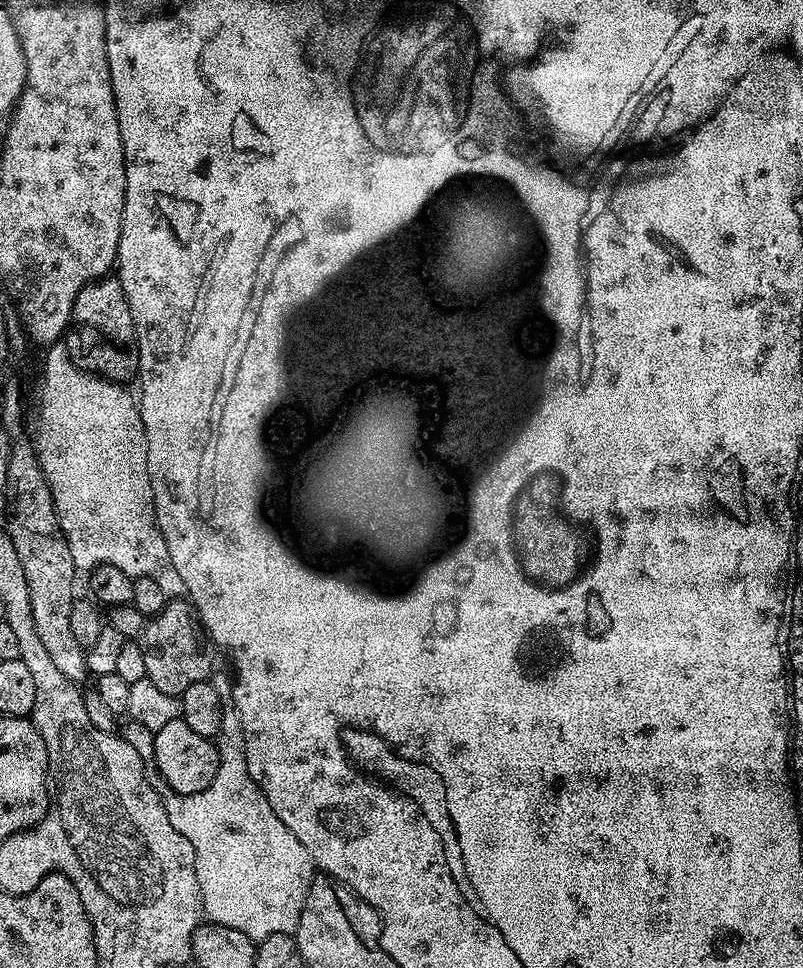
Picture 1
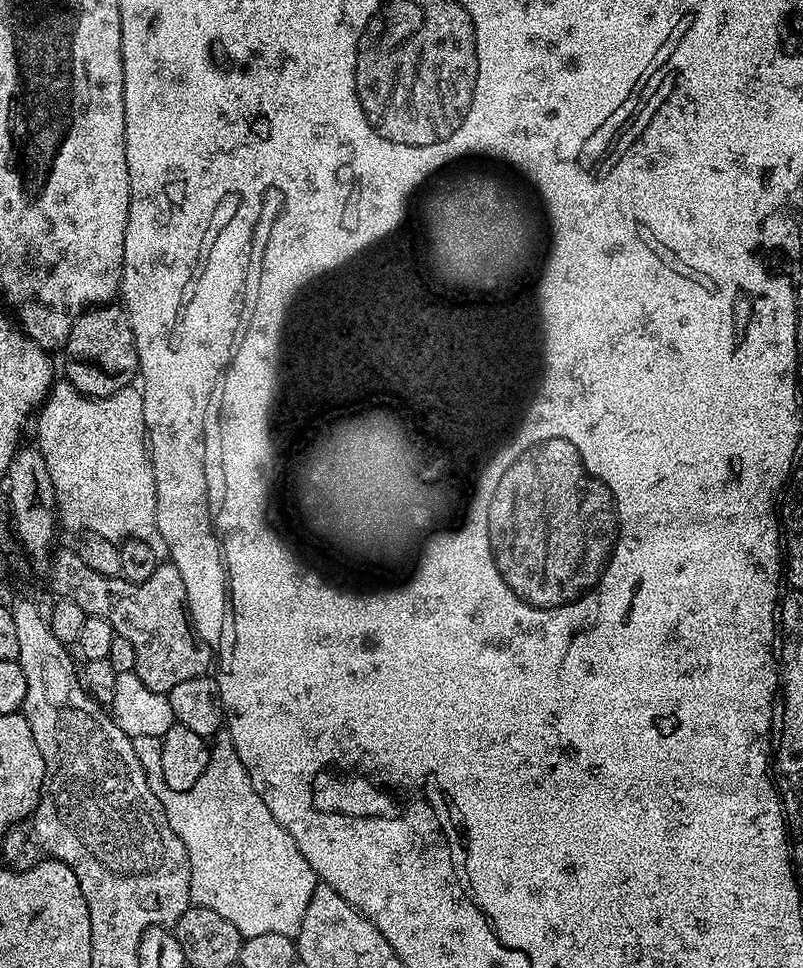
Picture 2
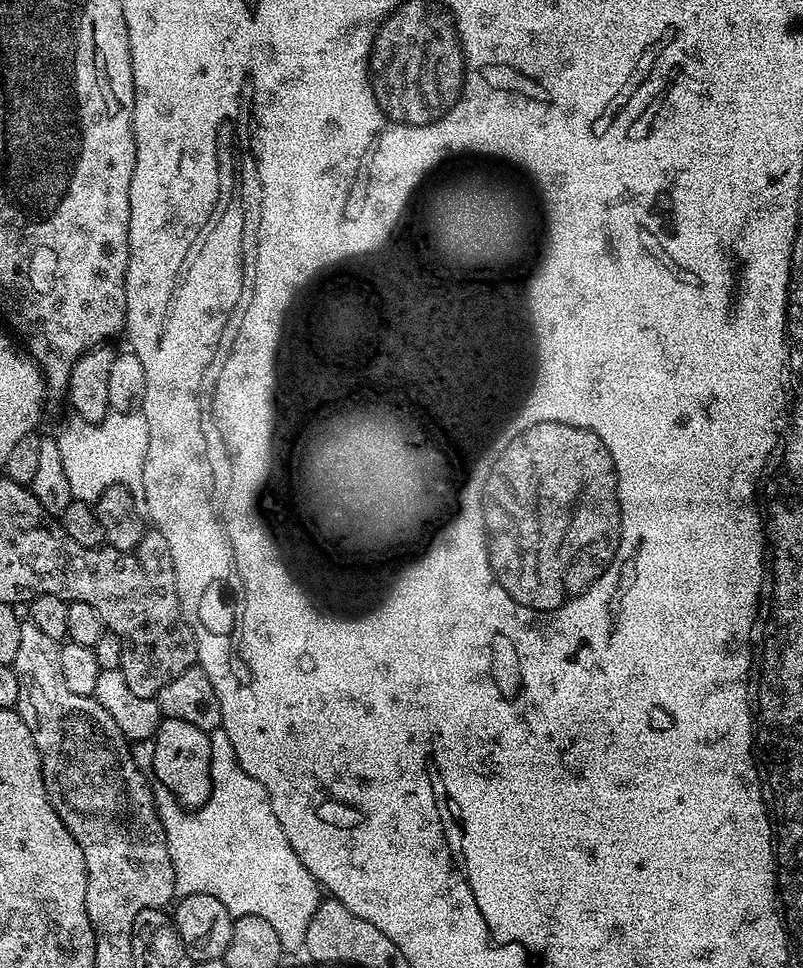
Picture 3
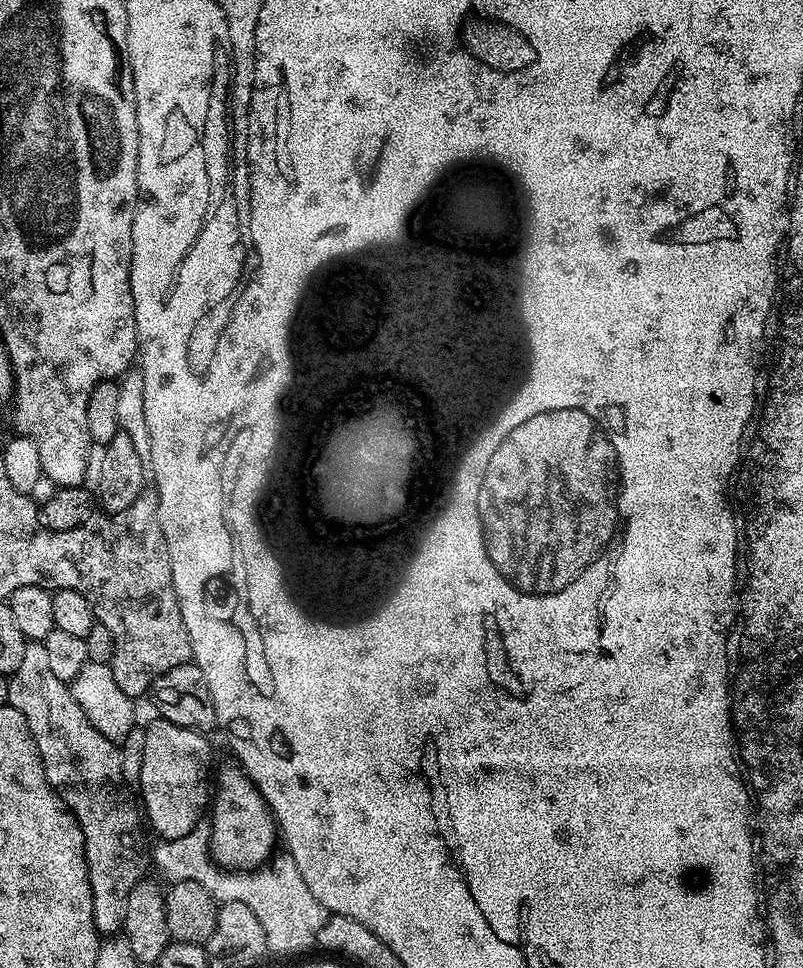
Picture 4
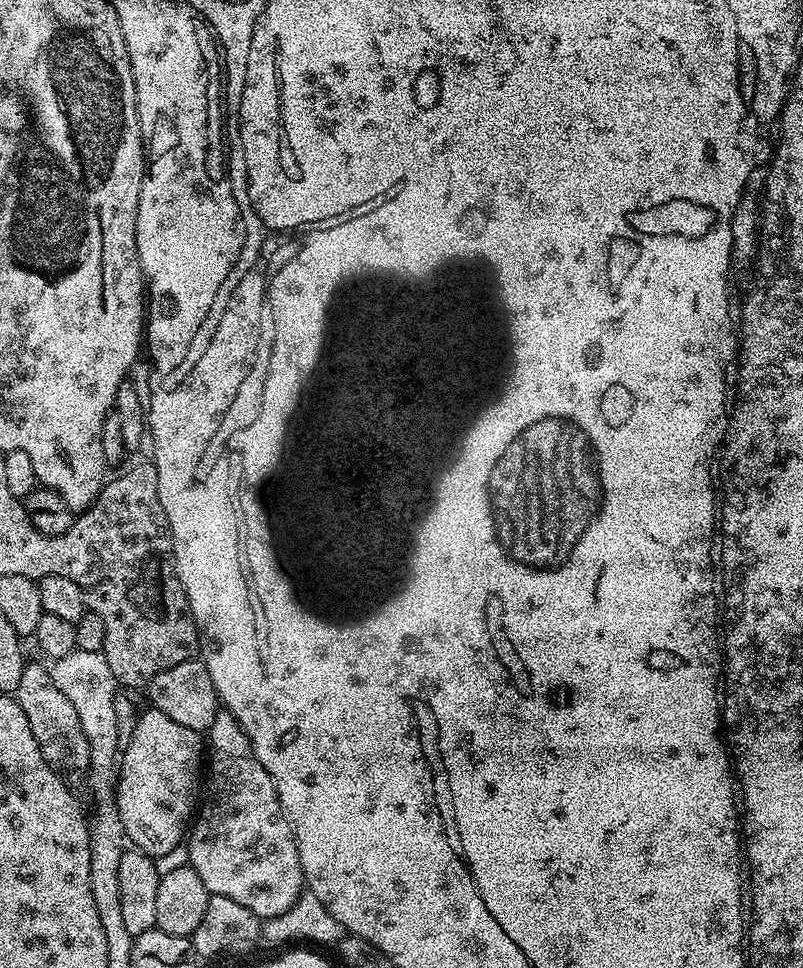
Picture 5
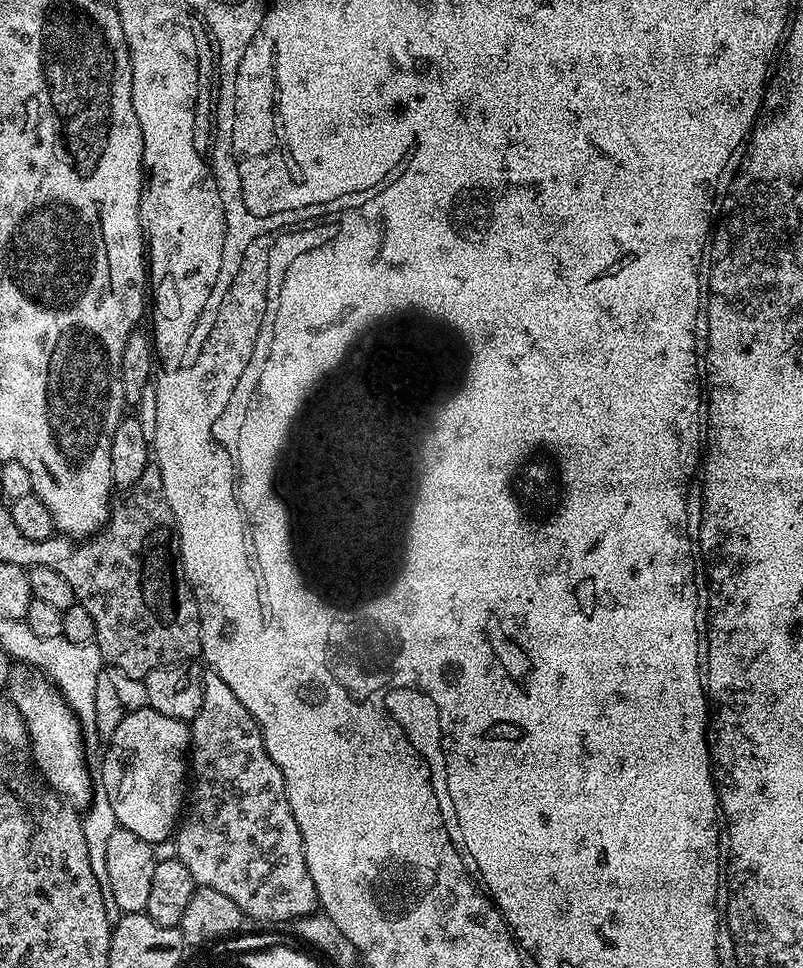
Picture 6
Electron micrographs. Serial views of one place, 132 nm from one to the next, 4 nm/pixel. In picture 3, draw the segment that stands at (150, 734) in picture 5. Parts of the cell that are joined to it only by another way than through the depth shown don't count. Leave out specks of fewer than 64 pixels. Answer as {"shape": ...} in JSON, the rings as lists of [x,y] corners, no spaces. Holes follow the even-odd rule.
{"shape":[[[164,718],[161,719],[153,739],[154,760],[151,775],[156,776],[158,783],[188,810],[202,808],[212,789],[208,738],[209,733],[198,730],[198,726],[190,726],[190,722]]]}

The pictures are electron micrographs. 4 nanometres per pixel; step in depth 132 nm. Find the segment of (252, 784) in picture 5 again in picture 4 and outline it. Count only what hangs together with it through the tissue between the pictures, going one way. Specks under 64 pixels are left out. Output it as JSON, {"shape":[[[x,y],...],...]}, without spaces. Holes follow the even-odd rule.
{"shape":[[[233,766],[229,772],[224,772],[220,776],[220,781],[214,784],[214,801],[210,806],[210,827],[212,837],[208,849],[212,851],[212,860],[225,870],[251,870],[263,868],[271,861],[278,848],[278,829],[276,827],[276,817],[273,816],[268,804],[262,798],[262,794],[257,790],[256,783],[245,774],[244,769]]]}

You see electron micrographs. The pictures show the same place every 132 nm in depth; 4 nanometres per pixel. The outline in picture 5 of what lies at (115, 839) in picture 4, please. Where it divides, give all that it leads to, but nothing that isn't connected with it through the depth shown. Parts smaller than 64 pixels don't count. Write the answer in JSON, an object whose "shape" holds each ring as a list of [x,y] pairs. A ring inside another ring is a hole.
{"shape":[[[25,663],[22,670],[22,682],[18,682],[18,690],[14,693],[18,706],[22,706],[22,714],[26,714],[26,722],[30,722],[38,746],[42,750],[42,758],[57,772],[83,773],[88,766],[90,746],[86,736],[82,734],[82,724],[78,722],[78,714],[70,703],[70,698],[54,686],[54,678],[47,667],[40,664]]]}

